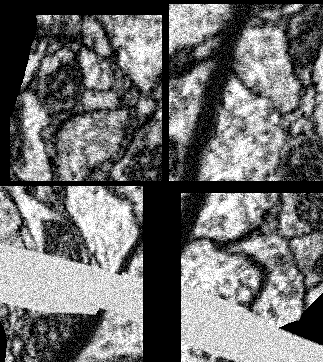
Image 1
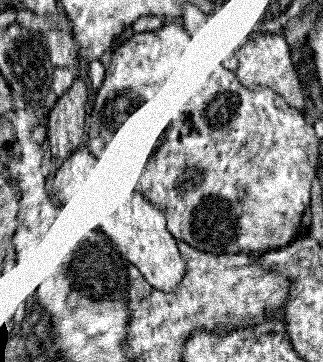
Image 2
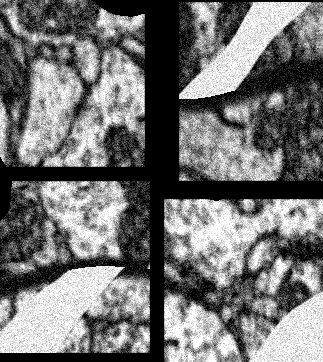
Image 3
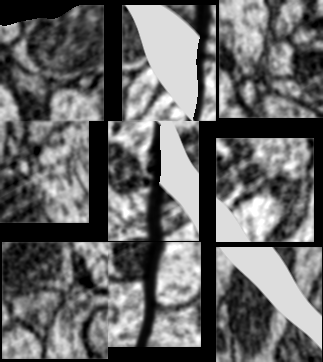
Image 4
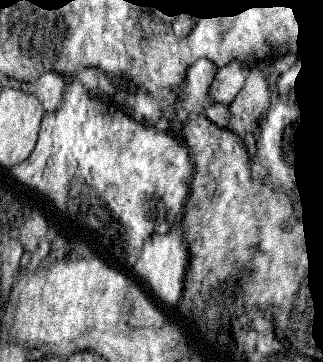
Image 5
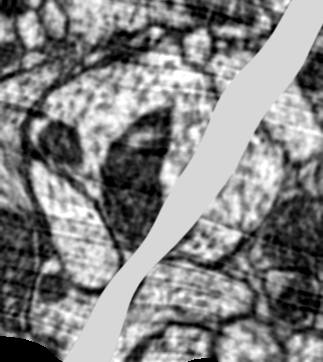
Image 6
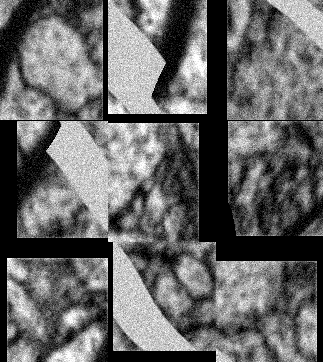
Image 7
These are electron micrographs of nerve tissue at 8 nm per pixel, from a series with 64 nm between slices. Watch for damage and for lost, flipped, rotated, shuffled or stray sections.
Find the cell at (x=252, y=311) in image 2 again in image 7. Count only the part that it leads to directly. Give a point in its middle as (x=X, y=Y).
(x=228, y=288)

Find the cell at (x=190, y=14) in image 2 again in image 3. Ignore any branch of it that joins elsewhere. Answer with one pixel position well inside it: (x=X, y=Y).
(x=86, y=54)

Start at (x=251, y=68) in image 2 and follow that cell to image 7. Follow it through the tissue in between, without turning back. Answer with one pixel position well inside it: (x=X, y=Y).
(x=51, y=55)

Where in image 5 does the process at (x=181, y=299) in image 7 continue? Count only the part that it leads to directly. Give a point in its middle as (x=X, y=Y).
(x=245, y=111)

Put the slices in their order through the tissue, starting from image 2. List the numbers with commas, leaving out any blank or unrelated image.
2, 4, 1, 3, 6, 5, 7

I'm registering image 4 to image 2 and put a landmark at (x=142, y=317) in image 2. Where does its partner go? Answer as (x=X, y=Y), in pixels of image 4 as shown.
(x=224, y=358)

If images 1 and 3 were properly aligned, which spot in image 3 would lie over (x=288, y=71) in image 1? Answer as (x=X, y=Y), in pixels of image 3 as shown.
(x=33, y=123)

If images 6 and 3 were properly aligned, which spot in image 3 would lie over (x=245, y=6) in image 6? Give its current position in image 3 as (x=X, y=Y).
(x=38, y=7)

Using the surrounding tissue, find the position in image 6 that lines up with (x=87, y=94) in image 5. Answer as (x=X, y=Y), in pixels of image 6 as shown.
(x=157, y=47)

